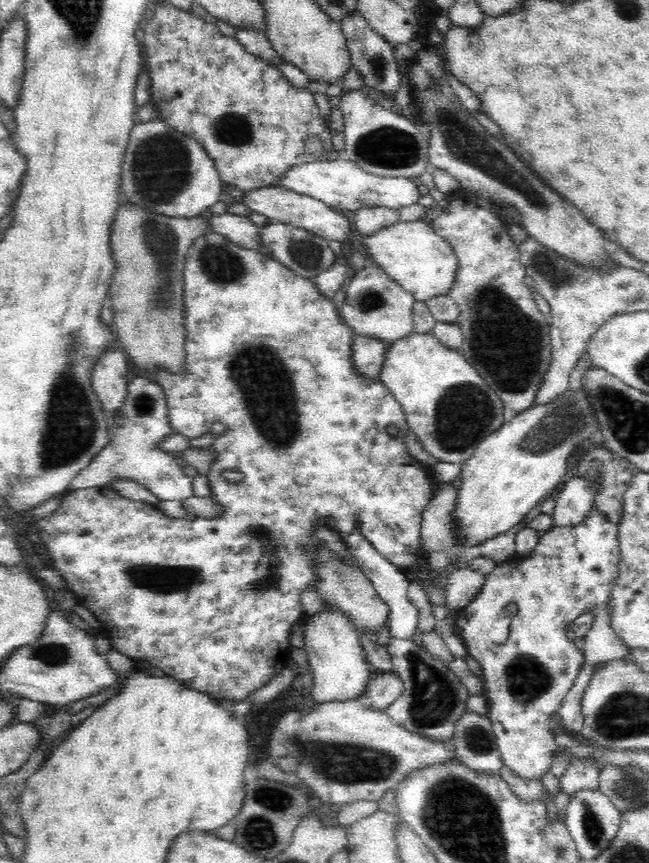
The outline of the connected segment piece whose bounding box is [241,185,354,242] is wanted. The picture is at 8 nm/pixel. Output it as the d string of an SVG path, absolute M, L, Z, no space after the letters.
M268 186L252 191L244 191L242 201L252 211L284 224L291 224L298 228L310 231L326 240L338 240L338 242L350 242L354 238L352 226L348 218L342 212L324 204L321 200L312 196L291 191L282 186Z

